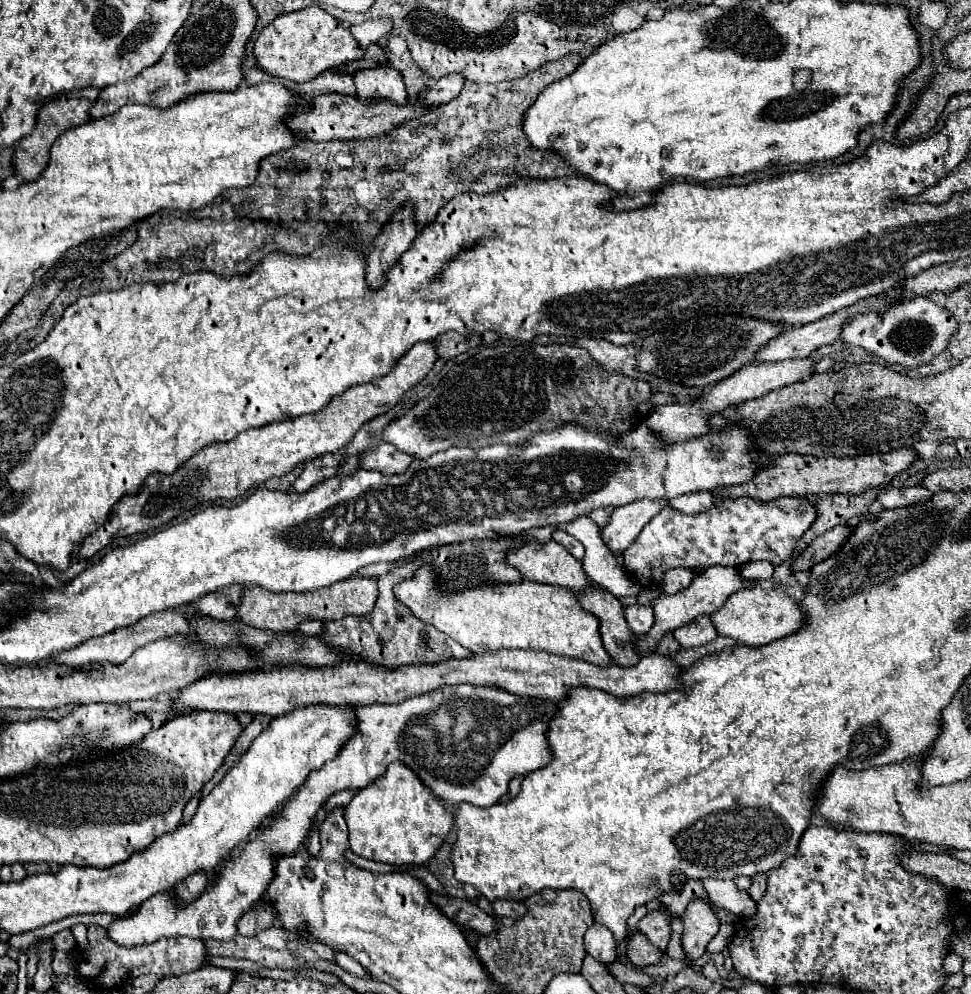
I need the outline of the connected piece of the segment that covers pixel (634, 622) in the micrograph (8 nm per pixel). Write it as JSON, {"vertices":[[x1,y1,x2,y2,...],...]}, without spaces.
{"vertices":[[636,604,636,606,624,606,624,616,628,620,628,626,634,634,642,636,646,634,652,624,654,624,654,612,652,612,652,606,642,606,642,604]]}

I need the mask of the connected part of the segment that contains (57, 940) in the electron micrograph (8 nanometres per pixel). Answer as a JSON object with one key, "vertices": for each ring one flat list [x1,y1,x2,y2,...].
{"vertices":[[62,930,58,934,54,934,50,940,54,940,54,950,64,950,64,952,70,952,76,942,74,942,74,936,70,930]]}

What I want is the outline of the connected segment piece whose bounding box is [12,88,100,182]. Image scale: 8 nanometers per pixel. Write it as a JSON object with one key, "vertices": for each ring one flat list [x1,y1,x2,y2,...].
{"vertices":[[86,88,86,90,74,90,74,92,66,92,60,98,50,100,46,106,42,106,38,110,36,116,36,126,34,132,30,136,24,136,16,146,14,146,14,154,12,154,12,168,16,176,22,176,24,182,32,182,40,176,42,168,48,162,48,150,54,144,54,140,66,132,68,128,76,128,84,122,88,122,88,110,92,106,92,102,98,98,98,88]]}

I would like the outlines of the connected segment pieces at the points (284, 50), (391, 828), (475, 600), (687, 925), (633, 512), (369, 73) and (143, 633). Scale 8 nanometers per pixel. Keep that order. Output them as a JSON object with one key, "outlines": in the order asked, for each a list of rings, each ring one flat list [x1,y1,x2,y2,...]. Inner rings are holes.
{"outlines":[[[310,6,306,10,278,16,256,38,254,44,256,66,270,76,278,76,292,82,308,82,326,70,344,66,346,62,362,58,362,50,348,28,342,28,326,10]],[[392,762,384,776,352,798,346,806,346,822,354,854,386,864,426,864,450,834,454,812,418,780,414,770]],[[424,564,412,578,406,578,394,586,394,596,418,620,448,634,474,654,504,648,532,652,546,650,558,656,580,658,596,666,612,664,612,658,606,654,600,640,598,620,580,608,578,596,572,590,526,580,514,584,482,584,462,592,450,592,442,586,442,576]],[[692,900,686,906,686,912,682,914,682,926,682,948,686,952,686,960,694,962,706,952,708,942,716,936,720,920,712,912,710,904]],[[642,498,620,506,612,512,612,522,602,530,602,540,614,556,622,556,630,542,636,540,644,524,666,506,664,500]],[[390,66,360,70,354,84,362,100,394,100,394,104,406,104,408,100,400,72]],[[166,610,166,612,158,612,154,616,146,616,146,618,138,620,138,624,134,624,130,628,118,628,112,634,90,638,90,640,86,640,86,644,80,644,78,648,74,648,70,652,62,652,56,658,56,662,58,664,68,664,68,666,74,666,74,668,78,668,82,664,88,664,88,662,104,662,104,660,120,664,134,650,138,650,140,646,146,646,148,642,154,642,158,638,168,638,168,636,174,636,174,634,180,634,180,632,188,632,188,622,186,622,184,614,176,612,176,610]]]}

